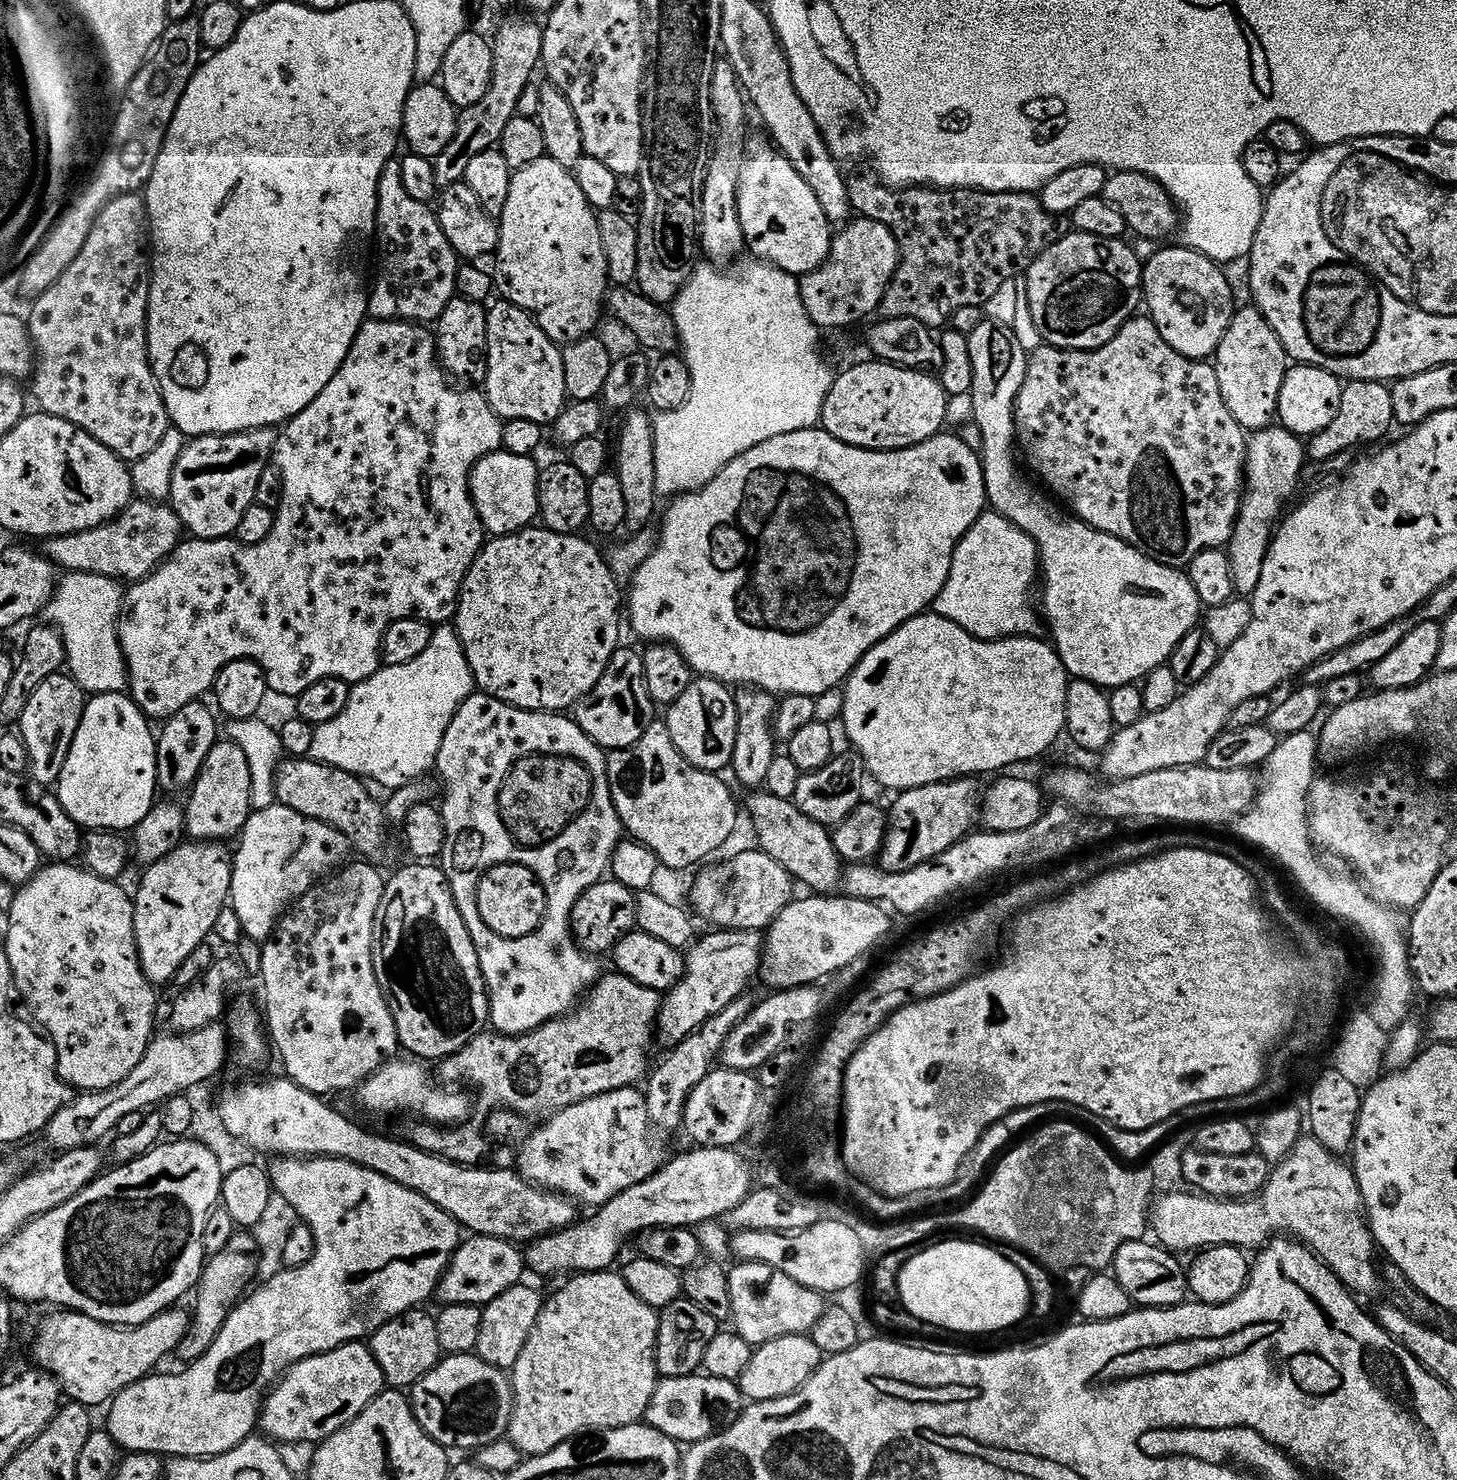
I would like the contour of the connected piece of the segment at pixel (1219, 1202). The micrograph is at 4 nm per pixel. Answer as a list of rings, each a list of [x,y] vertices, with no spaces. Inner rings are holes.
[[[1311,1134],[1301,1135],[1298,1143],[1284,1159],[1279,1161],[1269,1173],[1267,1186],[1257,1196],[1248,1201],[1234,1201],[1224,1197],[1210,1196],[1201,1192],[1174,1192],[1166,1195],[1153,1205],[1150,1224],[1154,1226],[1156,1239],[1170,1252],[1184,1252],[1200,1246],[1230,1244],[1238,1248],[1265,1247],[1267,1240],[1278,1232],[1294,1233],[1293,1239],[1306,1244],[1326,1266],[1335,1272],[1341,1280],[1344,1272],[1352,1272],[1356,1280],[1372,1280],[1372,1284],[1356,1284],[1353,1293],[1372,1296],[1382,1288],[1381,1273],[1376,1270],[1376,1260],[1368,1247],[1373,1247],[1372,1229],[1363,1211],[1360,1187],[1357,1185],[1355,1171],[1340,1162],[1335,1153],[1322,1146],[1319,1139]],[[1349,1236],[1352,1241],[1347,1244],[1344,1239]]]

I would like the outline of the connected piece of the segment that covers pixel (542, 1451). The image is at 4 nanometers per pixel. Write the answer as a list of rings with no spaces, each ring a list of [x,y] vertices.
[[[612,1270],[602,1272],[586,1272],[583,1274],[573,1275],[571,1278],[565,1279],[560,1289],[551,1297],[550,1295],[544,1301],[544,1308],[540,1312],[540,1316],[536,1320],[536,1325],[531,1334],[526,1338],[526,1342],[522,1346],[522,1350],[518,1354],[518,1358],[514,1362],[514,1366],[510,1370],[510,1383],[512,1385],[512,1395],[514,1403],[512,1405],[512,1419],[508,1422],[507,1439],[516,1447],[517,1451],[525,1457],[545,1455],[554,1450],[560,1443],[575,1441],[576,1436],[580,1436],[583,1432],[603,1433],[610,1428],[616,1428],[616,1420],[620,1420],[620,1392],[628,1392],[628,1376],[640,1376],[640,1372],[646,1376],[650,1372],[650,1353],[656,1347],[656,1331],[659,1329],[659,1315],[654,1311],[648,1316],[653,1309],[649,1304],[645,1304],[643,1308],[640,1305],[644,1301],[636,1304],[638,1297],[634,1300],[628,1300],[628,1294],[632,1291],[628,1287],[627,1280],[620,1284],[623,1275],[617,1274]]]

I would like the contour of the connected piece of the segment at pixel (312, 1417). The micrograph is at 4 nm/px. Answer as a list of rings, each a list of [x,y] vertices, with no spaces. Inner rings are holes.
[[[364,1342],[345,1344],[321,1356],[299,1360],[279,1380],[280,1385],[268,1392],[268,1400],[262,1404],[264,1421],[276,1436],[301,1439],[315,1446],[354,1422],[386,1384],[384,1371],[373,1358],[371,1347]]]

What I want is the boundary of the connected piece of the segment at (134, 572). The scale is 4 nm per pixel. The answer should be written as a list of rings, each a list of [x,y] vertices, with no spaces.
[[[136,498],[112,521],[82,533],[65,532],[57,535],[50,558],[65,573],[102,574],[120,580],[141,580],[151,576],[175,553],[179,545],[182,525],[175,511],[166,504]]]

